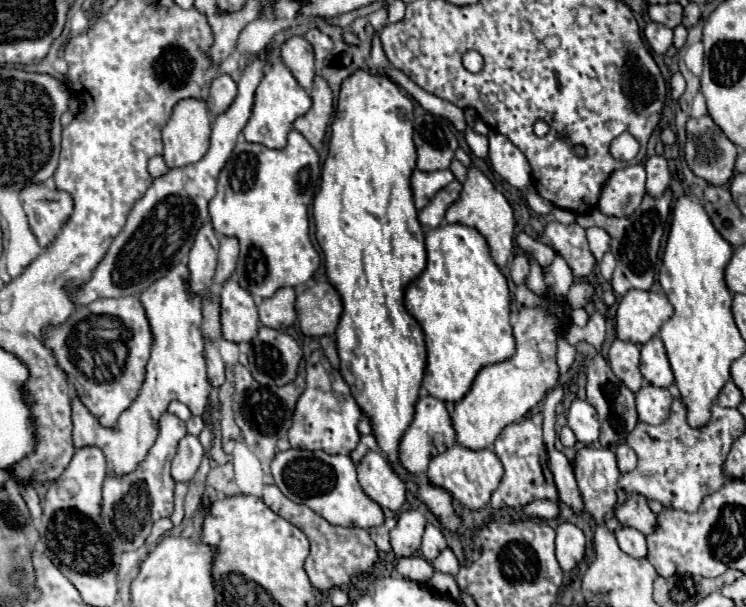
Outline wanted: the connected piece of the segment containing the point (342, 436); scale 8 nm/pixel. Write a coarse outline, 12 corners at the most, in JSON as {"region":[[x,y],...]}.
{"region":[[322,350],[288,430],[292,448],[350,454],[362,410]]}

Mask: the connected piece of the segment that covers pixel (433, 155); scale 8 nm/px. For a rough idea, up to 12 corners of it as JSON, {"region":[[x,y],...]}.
{"region":[[446,118],[414,120],[418,170],[444,170],[458,140]]}

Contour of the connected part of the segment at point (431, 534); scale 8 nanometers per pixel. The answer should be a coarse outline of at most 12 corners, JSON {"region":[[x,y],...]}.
{"region":[[426,524],[422,556],[428,562],[446,548],[446,538],[438,526]]}

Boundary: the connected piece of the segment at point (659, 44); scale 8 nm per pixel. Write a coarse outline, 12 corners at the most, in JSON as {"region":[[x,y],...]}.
{"region":[[648,22],[644,38],[656,54],[672,46],[672,30]]}

